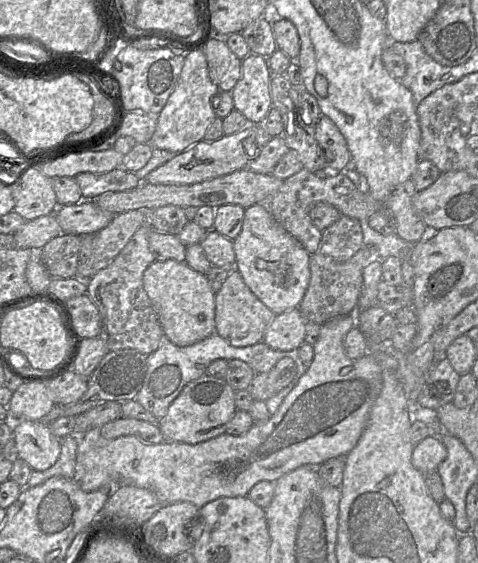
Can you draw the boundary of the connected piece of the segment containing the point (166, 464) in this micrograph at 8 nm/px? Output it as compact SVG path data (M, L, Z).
M353 314L322 324L319 338L313 345L313 360L296 386L274 415L262 424L254 424L245 434L233 436L225 432L197 444L173 441L144 444L132 435L106 440L100 436L100 428L93 428L78 436L74 480L85 492L108 489L110 495L119 485L132 484L152 491L163 506L186 501L201 508L220 497L247 496L257 482L275 482L298 467L318 467L331 458L345 457L357 445L382 387L381 368L372 353L350 359L344 352L343 340L354 326L356 320Z

